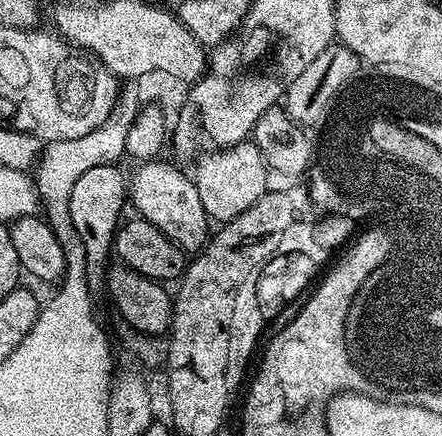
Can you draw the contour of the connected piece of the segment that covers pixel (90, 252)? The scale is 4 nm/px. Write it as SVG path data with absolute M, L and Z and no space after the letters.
M101 164L91 168L79 178L71 194L70 213L77 231L78 240L83 244L86 259L86 290L101 292L106 288L108 269L111 265L113 246L119 224L122 222L121 210L127 207L127 175L120 171L120 166Z

